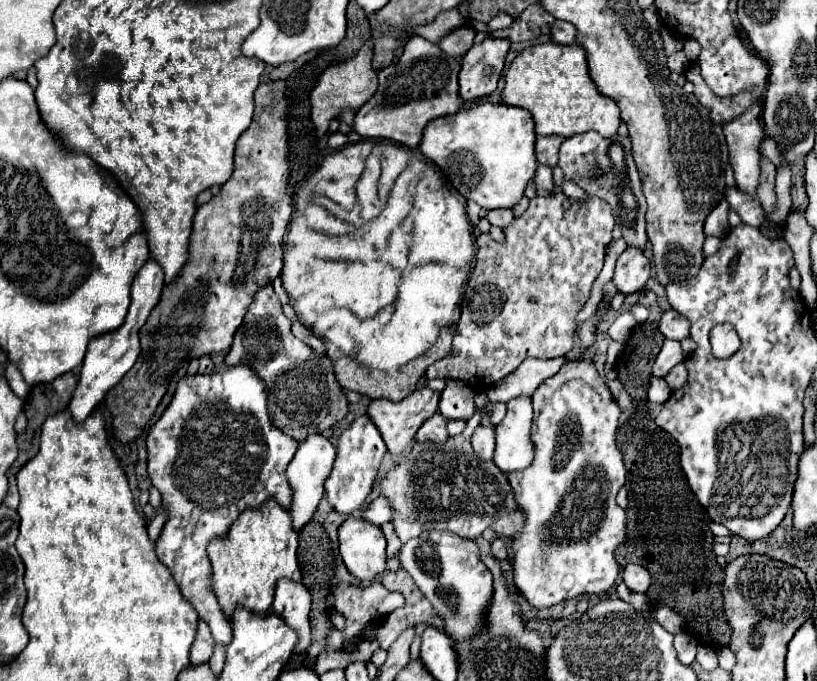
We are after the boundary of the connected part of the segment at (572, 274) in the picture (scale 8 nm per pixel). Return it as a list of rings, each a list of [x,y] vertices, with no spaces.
[[[558,194],[548,198],[532,198],[530,208],[524,212],[524,216],[514,218],[514,222],[504,230],[504,244],[494,242],[490,234],[480,234],[476,238],[476,266],[464,292],[462,316],[454,334],[452,352],[446,358],[434,362],[426,370],[426,378],[452,378],[464,380],[472,386],[488,388],[512,374],[526,358],[566,356],[574,348],[578,330],[576,316],[590,298],[592,284],[604,266],[606,246],[612,242],[614,224],[616,222],[612,208],[600,198],[592,196],[586,202],[572,200],[572,208],[564,210],[562,194]]]

